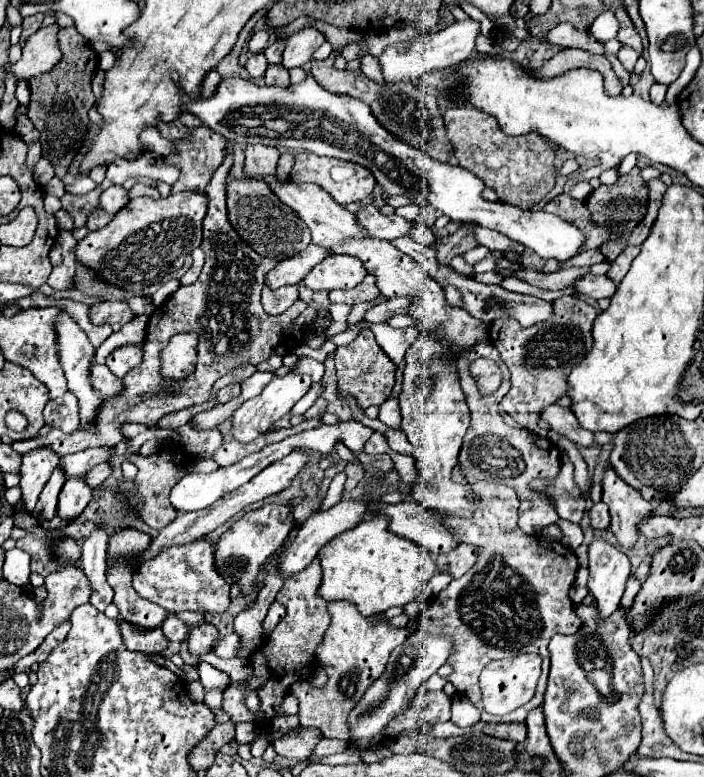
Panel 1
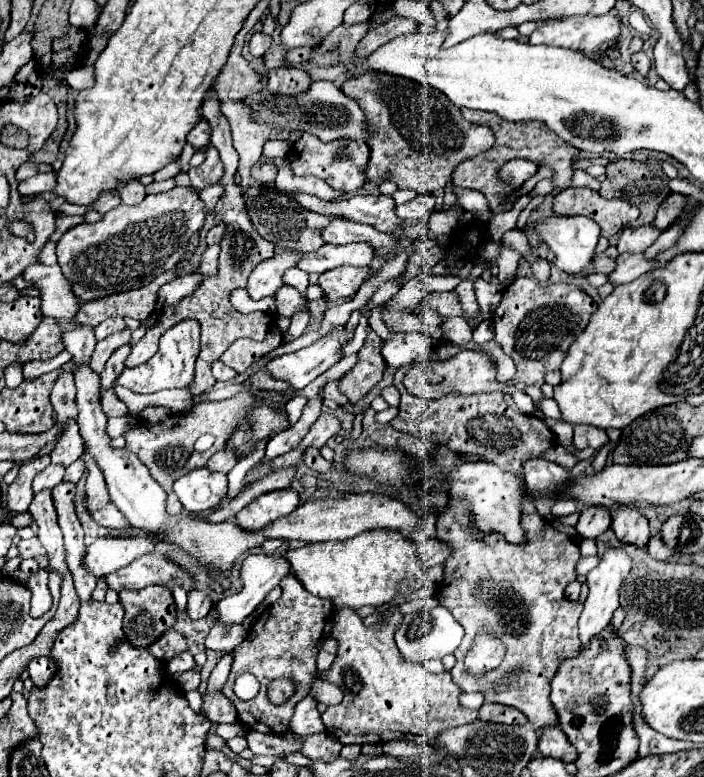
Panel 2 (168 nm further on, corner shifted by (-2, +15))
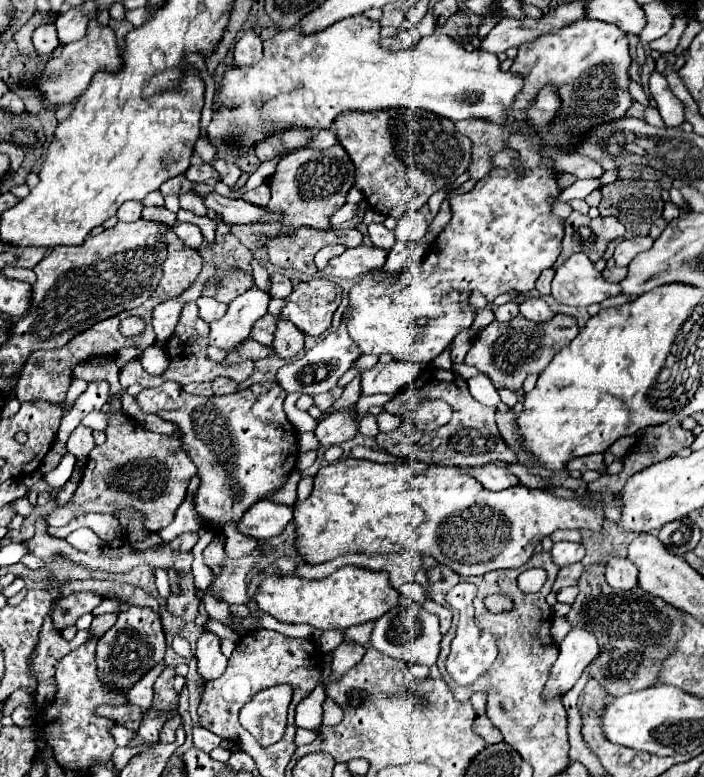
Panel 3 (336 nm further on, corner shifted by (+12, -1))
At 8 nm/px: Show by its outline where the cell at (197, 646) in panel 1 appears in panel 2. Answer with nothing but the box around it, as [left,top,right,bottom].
[187,590,213,620]

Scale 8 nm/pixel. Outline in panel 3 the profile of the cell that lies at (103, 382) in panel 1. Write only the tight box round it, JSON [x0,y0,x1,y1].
[135,382,297,528]

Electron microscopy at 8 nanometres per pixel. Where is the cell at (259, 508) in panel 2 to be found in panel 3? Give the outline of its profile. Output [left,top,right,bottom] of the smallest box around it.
[237,500,293,540]

